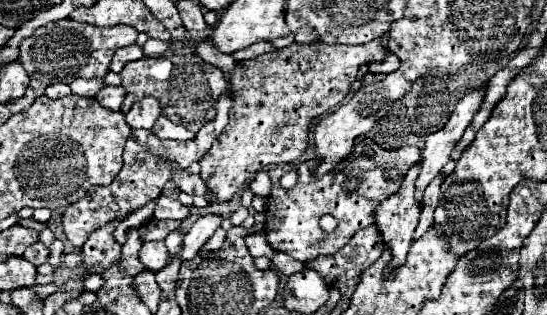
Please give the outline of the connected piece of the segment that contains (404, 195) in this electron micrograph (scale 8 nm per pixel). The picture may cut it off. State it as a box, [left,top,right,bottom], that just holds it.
[373,163,421,271]

